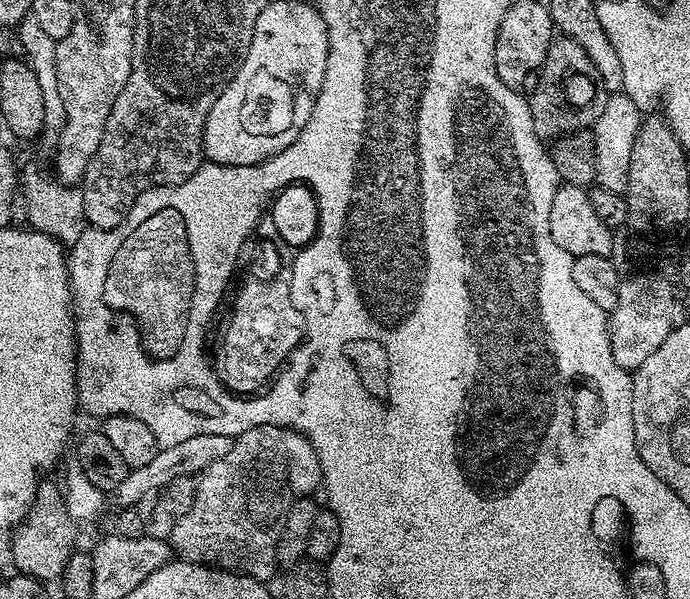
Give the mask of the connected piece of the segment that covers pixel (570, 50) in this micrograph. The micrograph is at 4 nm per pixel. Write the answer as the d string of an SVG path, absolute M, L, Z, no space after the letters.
M563 34L557 35L553 39L550 50L544 59L544 64L535 77L535 80L537 79L536 89L533 90L532 96L529 95L527 97L528 109L532 115L531 128L539 140L542 142L552 142L557 138L564 138L569 134L591 129L595 125L596 119L599 118L602 111L601 101L596 101L596 88L598 89L598 84L594 79L595 75L594 62L590 62L586 50L582 50L582 46L578 46L578 42L574 42L570 37Z

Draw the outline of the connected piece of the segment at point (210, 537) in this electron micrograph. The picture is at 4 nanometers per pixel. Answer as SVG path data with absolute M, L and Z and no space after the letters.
M274 424L246 430L233 439L224 457L199 473L194 506L190 514L177 519L170 537L170 547L179 559L271 581L278 569L276 551L290 503L283 437Z

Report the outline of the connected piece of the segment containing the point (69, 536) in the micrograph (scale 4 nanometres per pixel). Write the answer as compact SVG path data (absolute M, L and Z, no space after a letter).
M42 482L36 487L36 500L28 515L24 517L22 523L11 533L12 536L12 560L16 563L15 571L25 576L31 576L33 580L41 582L59 581L62 570L66 570L66 562L71 558L76 544L77 521L73 520L67 512L67 506L64 504L64 493L61 485L48 484Z

